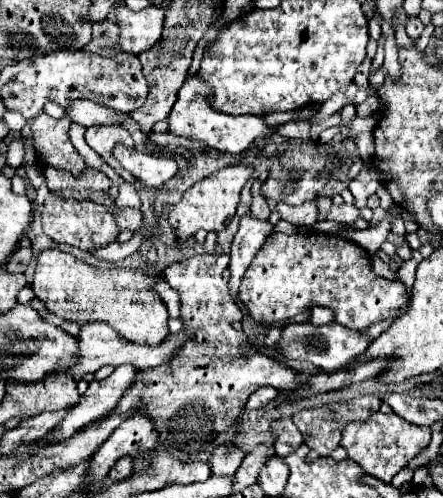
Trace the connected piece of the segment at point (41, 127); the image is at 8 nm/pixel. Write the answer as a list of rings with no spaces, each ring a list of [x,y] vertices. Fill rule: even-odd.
[[[42,112],[38,114],[38,118],[32,120],[30,128],[32,128],[38,162],[42,166],[66,170],[74,176],[80,176],[88,168],[68,138],[70,118],[64,116],[60,120],[54,120]]]

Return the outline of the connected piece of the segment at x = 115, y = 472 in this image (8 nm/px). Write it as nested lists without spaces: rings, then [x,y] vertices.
[[[122,458],[118,464],[114,464],[114,468],[110,470],[108,476],[110,476],[114,482],[120,482],[122,478],[128,478],[130,470],[132,470],[132,458]]]

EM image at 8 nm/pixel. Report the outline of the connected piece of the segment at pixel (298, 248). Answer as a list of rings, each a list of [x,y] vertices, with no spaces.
[[[272,232],[254,256],[240,286],[240,300],[258,324],[280,324],[296,314],[324,306],[334,312],[334,322],[364,330],[396,314],[408,304],[408,290],[372,272],[370,254],[358,244],[328,234]]]

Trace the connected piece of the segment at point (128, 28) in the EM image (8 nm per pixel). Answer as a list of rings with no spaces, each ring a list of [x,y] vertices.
[[[116,4],[118,26],[120,26],[120,46],[124,52],[142,54],[150,50],[162,36],[164,26],[164,10],[150,6],[142,12],[132,12],[124,4]]]

